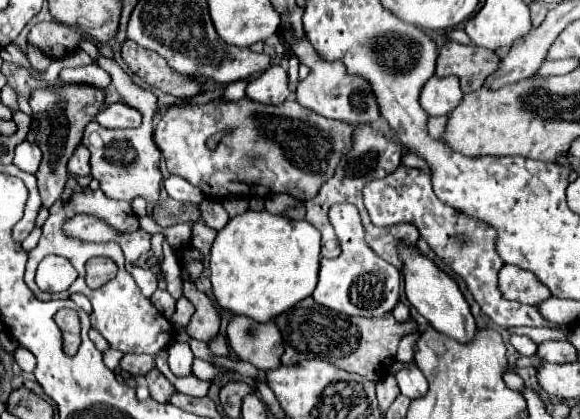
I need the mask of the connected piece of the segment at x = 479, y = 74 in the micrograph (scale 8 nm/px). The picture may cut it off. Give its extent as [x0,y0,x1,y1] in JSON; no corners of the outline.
[436,41,498,93]

